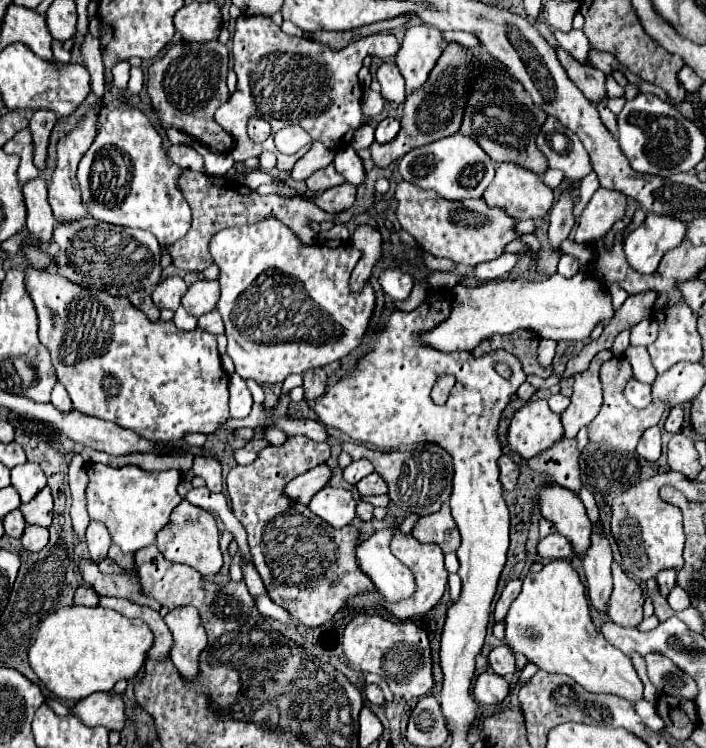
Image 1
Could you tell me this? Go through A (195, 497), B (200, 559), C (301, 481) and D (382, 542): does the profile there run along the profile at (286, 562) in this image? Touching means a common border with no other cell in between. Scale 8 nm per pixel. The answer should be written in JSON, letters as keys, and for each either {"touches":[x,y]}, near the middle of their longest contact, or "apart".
{"A":{"touches":[245,532]},"B":"apart","C":{"touches":[295,477]},"D":{"touches":[362,570]}}

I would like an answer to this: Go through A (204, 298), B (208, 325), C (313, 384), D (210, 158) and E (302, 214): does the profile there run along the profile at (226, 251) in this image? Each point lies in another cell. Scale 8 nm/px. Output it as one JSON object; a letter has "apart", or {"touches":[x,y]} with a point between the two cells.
{"A":{"touches":[219,294]},"B":{"touches":[221,318]},"C":{"touches":[312,369]},"D":"apart","E":{"touches":[253,223]}}

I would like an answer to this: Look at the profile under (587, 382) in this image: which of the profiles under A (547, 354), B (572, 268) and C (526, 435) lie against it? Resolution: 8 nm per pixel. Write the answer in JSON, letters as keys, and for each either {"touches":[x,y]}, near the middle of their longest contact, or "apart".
{"A":"apart","B":"apart","C":{"touches":[562,426]}}

